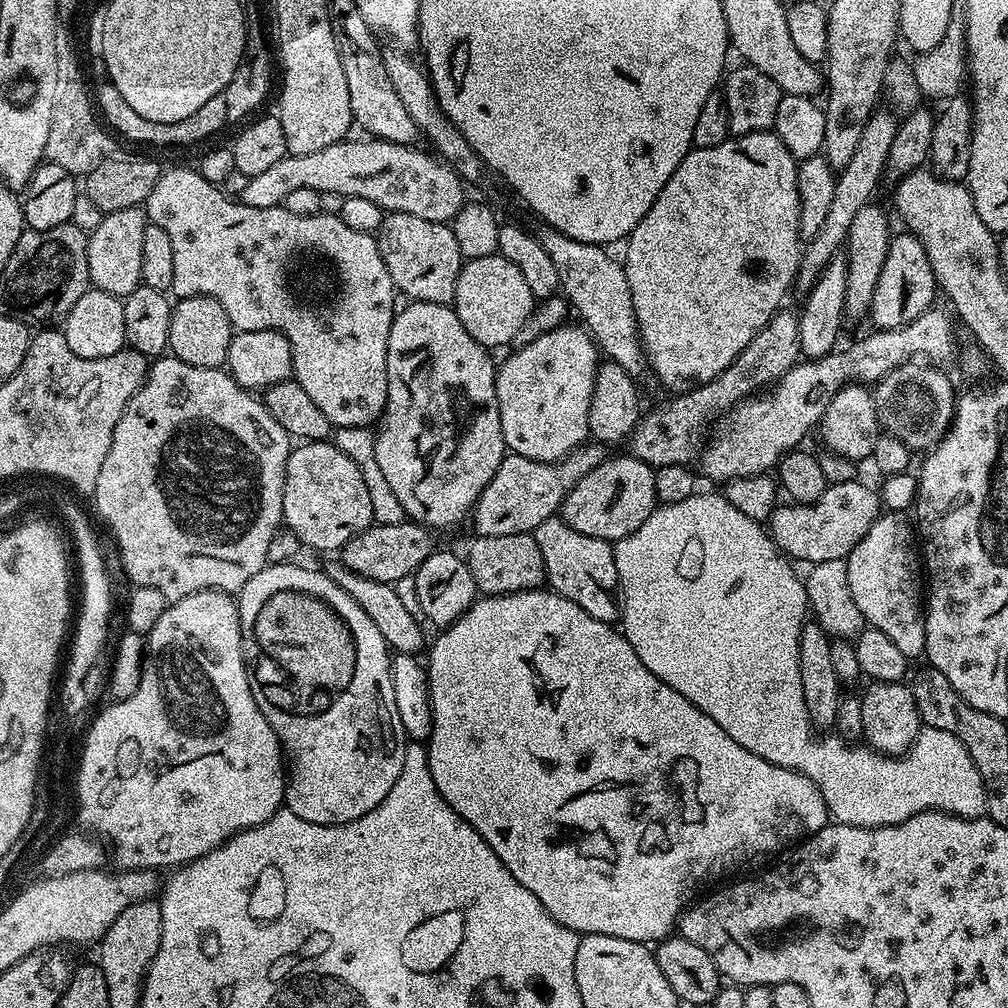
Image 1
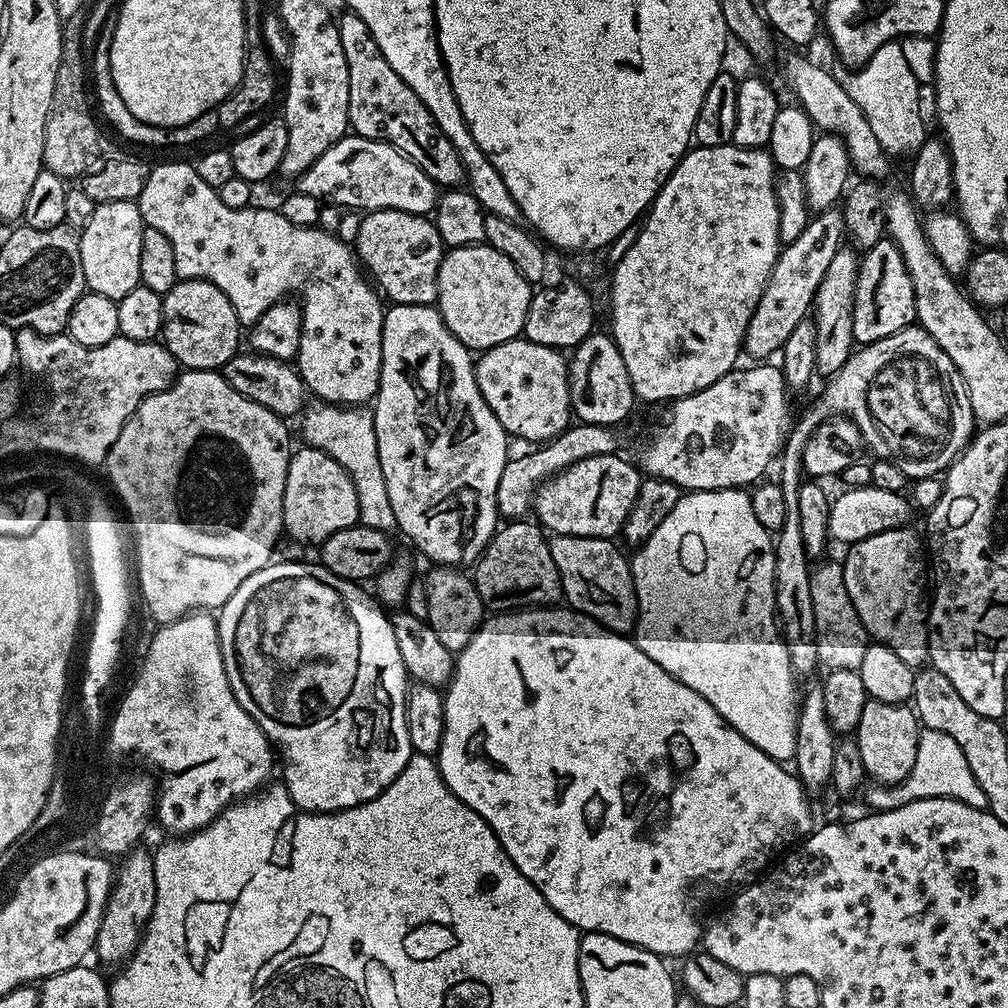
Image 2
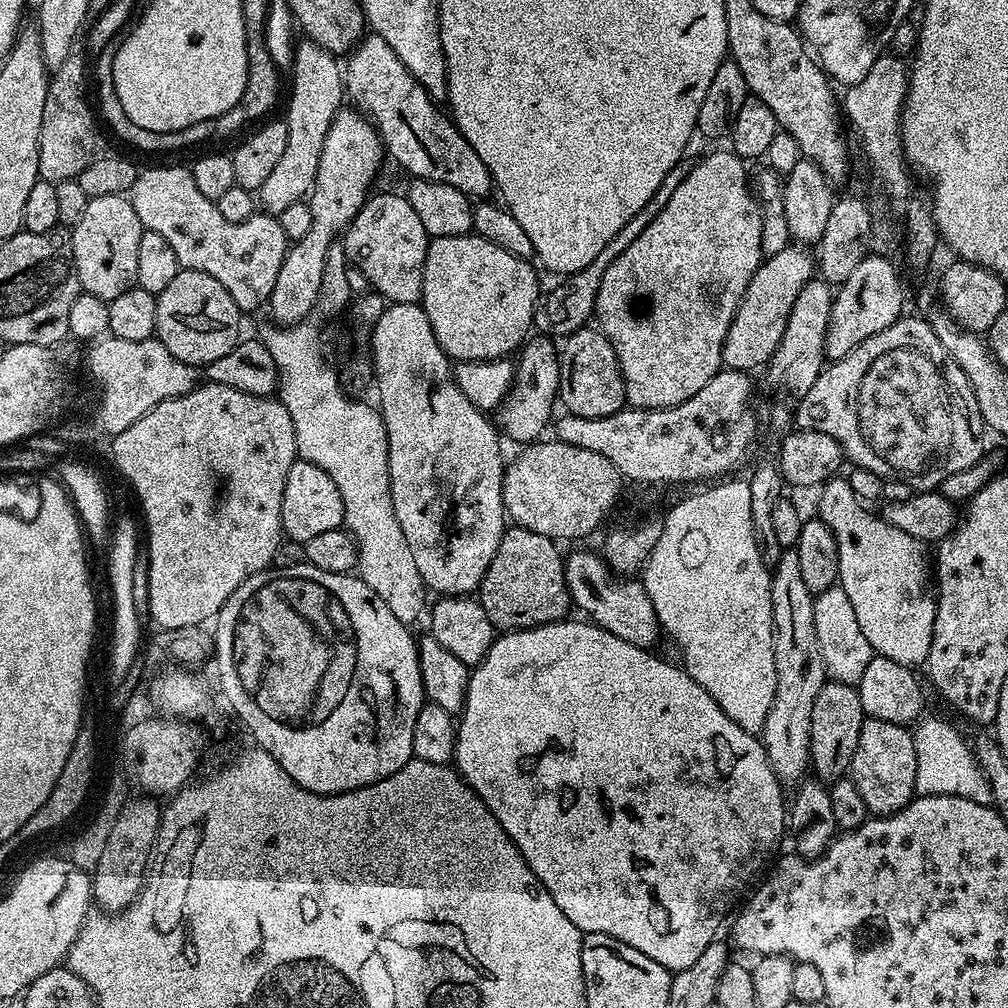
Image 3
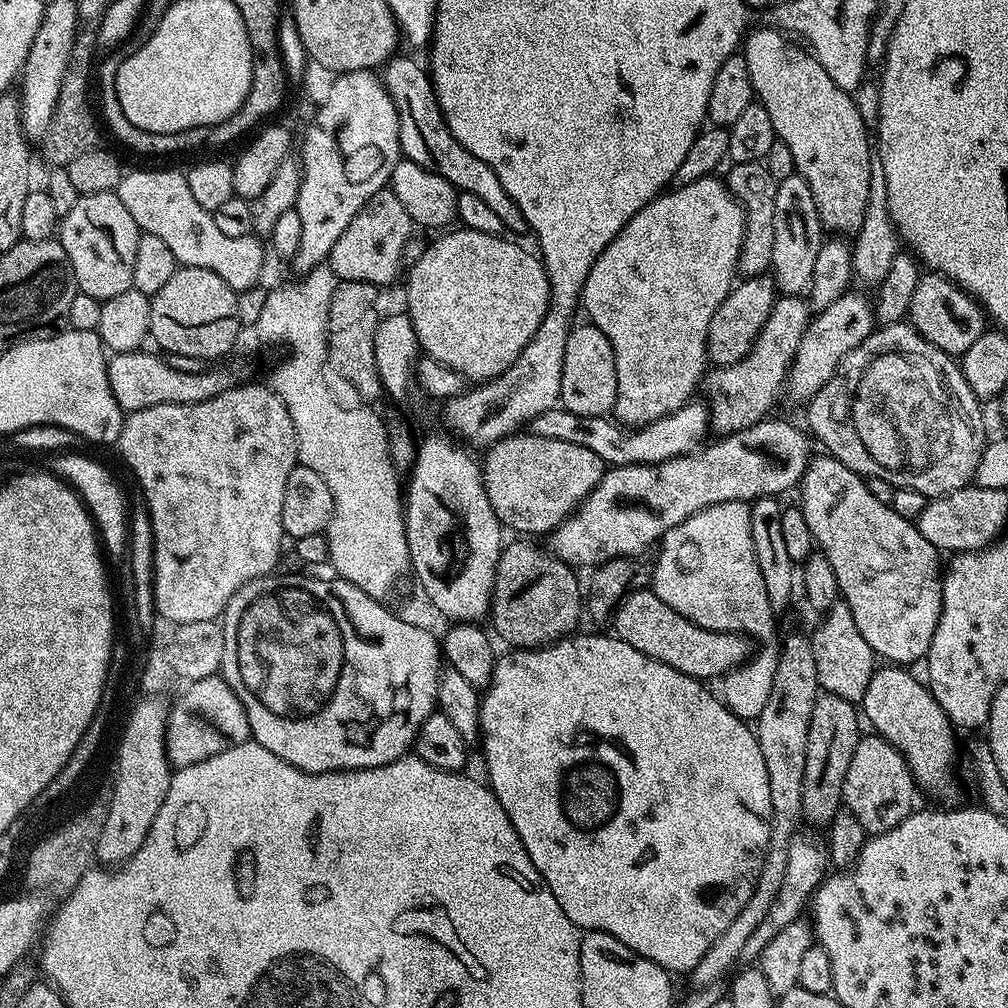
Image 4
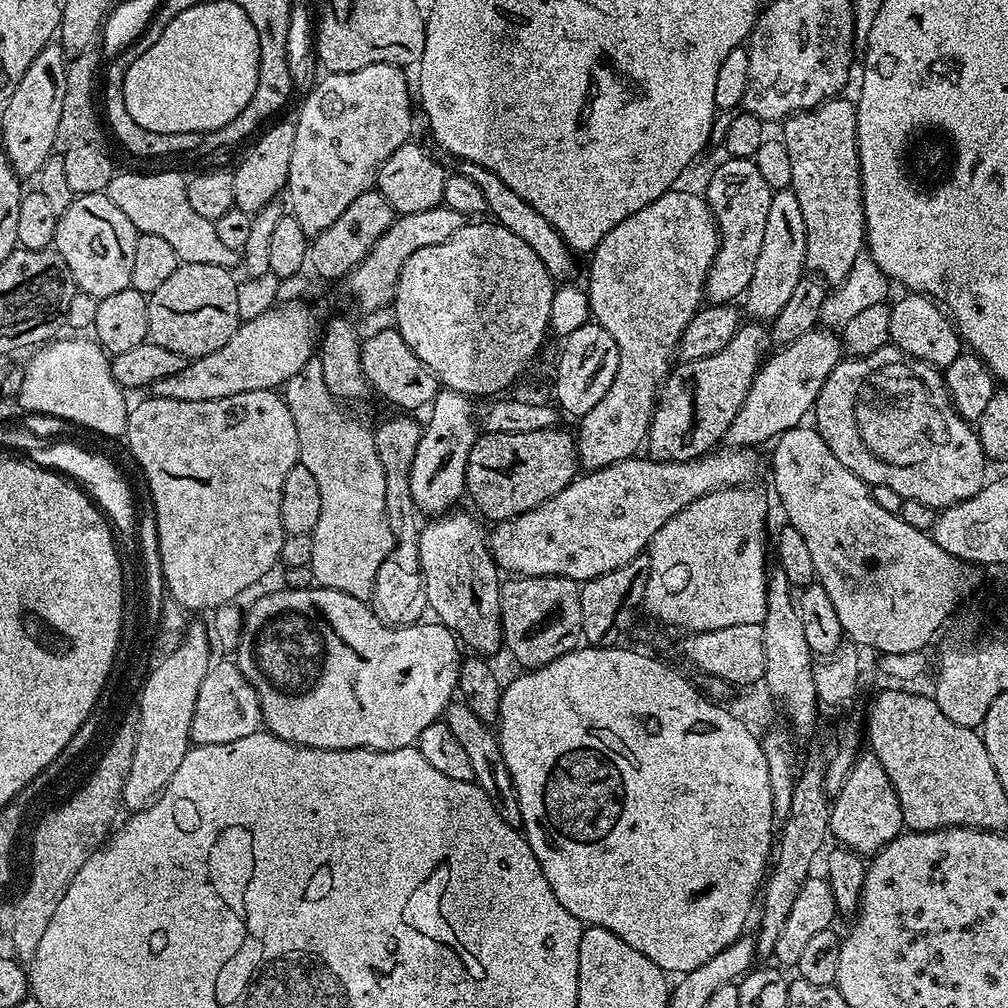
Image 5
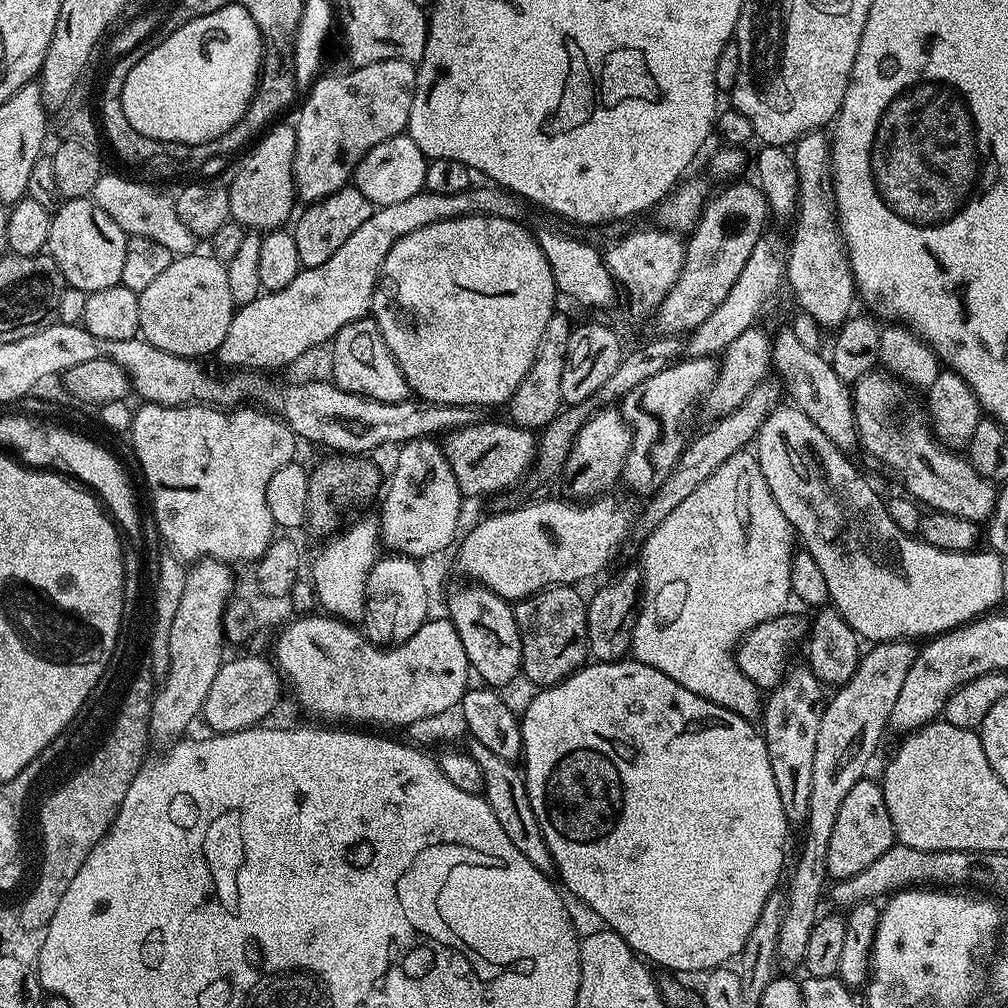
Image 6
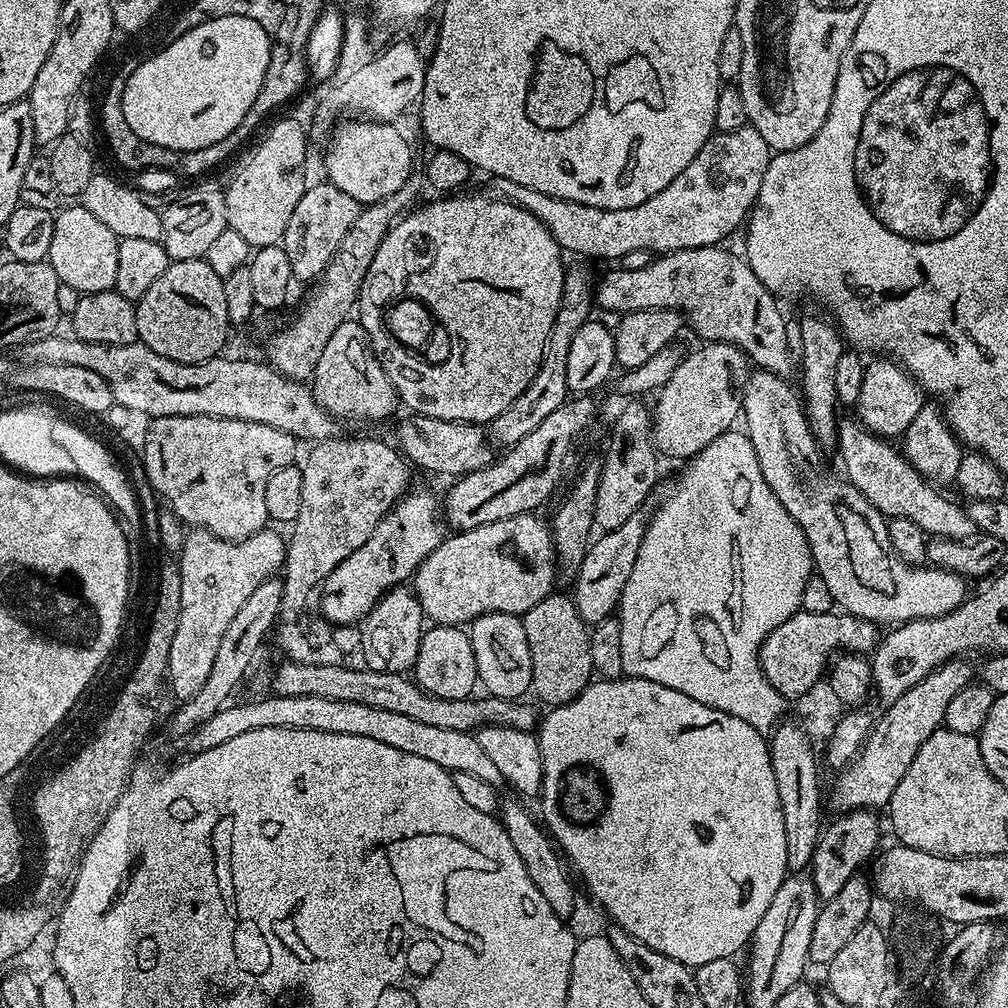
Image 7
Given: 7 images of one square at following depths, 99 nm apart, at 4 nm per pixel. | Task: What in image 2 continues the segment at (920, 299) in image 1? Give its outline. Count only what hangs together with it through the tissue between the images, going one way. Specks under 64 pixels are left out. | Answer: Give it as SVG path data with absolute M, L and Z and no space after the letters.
M891 239L878 241L873 248L863 253L860 270L856 275L856 293L854 294L854 341L857 345L871 344L878 339L893 335L904 327L917 323L914 304L914 282L902 262L902 254Z

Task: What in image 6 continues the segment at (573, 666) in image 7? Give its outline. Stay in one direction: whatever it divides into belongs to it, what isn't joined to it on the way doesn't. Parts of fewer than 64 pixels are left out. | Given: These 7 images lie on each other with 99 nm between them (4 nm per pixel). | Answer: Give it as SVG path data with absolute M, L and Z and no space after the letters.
M557 584L550 588L543 588L524 600L517 600L514 604L516 616L516 629L520 632L520 667L523 679L533 680L536 686L555 684L565 676L575 672L585 663L589 655L587 646L588 627L586 626L586 614L588 606L585 597L576 593L575 587L567 584Z

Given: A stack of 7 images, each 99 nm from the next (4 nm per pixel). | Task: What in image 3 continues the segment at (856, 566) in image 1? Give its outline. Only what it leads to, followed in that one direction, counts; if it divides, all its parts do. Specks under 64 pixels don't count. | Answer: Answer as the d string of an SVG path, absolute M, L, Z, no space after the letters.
M833 478L819 492L818 518L830 526L838 546L838 585L850 598L873 653L899 664L923 665L930 654L936 617L936 596L933 585L928 585L930 556L924 553L925 545L877 513L876 517L867 512L847 479Z

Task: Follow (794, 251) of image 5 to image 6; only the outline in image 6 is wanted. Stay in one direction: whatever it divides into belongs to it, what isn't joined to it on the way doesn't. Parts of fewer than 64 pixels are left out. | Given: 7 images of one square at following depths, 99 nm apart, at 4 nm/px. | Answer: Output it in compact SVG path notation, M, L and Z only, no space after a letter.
M771 230L761 234L754 250L750 250L750 258L746 262L746 266L742 266L742 274L738 274L738 282L734 282L730 294L726 294L726 302L722 302L722 306L718 306L718 310L714 310L714 314L710 314L710 318L706 318L706 322L699 324L693 332L687 333L686 352L689 357L715 357L717 354L723 353L724 348L730 346L730 342L734 342L734 338L738 338L738 334L742 334L759 321L756 319L759 318L760 311L771 302L772 295L779 290L780 284L782 288L785 283L788 270L788 249L789 245L786 243L785 237L783 240L782 237L775 236Z

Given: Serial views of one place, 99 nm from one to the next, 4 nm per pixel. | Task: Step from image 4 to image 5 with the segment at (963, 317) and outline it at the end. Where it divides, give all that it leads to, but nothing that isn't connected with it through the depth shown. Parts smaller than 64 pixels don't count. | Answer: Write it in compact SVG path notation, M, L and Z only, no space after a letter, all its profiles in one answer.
M919 292L904 294L895 305L889 307L890 328L888 338L890 344L900 350L905 357L921 360L931 364L937 370L943 370L962 354L962 337L952 323L949 313L939 308L937 301L930 296L921 296Z

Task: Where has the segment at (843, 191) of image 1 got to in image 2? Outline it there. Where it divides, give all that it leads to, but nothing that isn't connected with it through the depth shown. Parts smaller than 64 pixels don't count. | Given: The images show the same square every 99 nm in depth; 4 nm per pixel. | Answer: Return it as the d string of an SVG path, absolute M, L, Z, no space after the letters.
M833 206L826 212L815 213L809 219L806 230L802 230L802 234L798 234L798 238L794 238L794 242L781 247L780 257L776 260L770 282L766 286L762 298L758 298L758 306L746 326L743 351L747 355L749 352L753 356L751 358L753 361L764 362L772 358L775 352L777 355L783 349L786 338L790 338L790 334L794 334L794 326L798 326L798 322L806 319L816 299L818 286L822 286L822 278L826 278L826 270L830 270L830 262L834 262L834 254L840 252L845 240L843 211L839 207Z

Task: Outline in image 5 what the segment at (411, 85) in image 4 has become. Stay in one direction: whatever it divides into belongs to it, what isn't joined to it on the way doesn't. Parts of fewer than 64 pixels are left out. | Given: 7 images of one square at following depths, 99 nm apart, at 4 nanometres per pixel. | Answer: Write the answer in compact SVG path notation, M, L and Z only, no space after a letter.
M465 163L462 172L482 191L491 217L504 228L510 230L516 237L521 238L526 246L530 246L530 250L533 250L534 254L538 254L542 266L546 266L546 270L551 274L553 281L567 281L564 279L572 272L574 253L568 247L568 243L560 237L558 230L554 230L554 226L550 226L550 222L546 222L546 218L542 218L542 214L538 214L524 199L518 197L518 194L514 194L492 171L488 171L477 164Z

